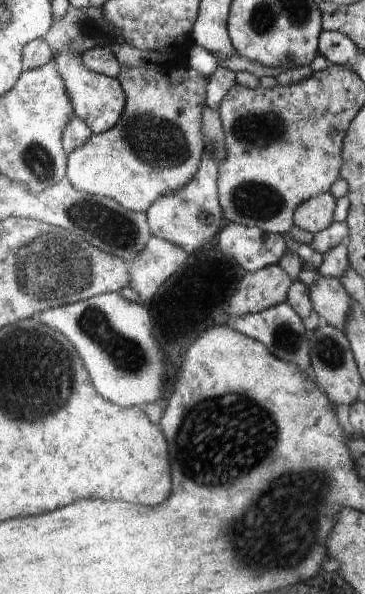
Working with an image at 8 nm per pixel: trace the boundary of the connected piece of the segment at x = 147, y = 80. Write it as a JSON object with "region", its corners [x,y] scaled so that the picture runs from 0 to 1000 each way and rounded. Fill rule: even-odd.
{"region":[[[337,111],[326,118],[323,135],[345,157],[345,185],[332,202],[301,221],[252,227],[238,242],[195,256],[181,300],[219,323],[304,333],[359,357],[392,357],[425,343],[447,327],[485,323],[529,303],[534,290],[559,261],[551,189],[556,168],[564,168],[564,131],[510,111],[485,120],[430,121],[411,114],[359,114]]]}

